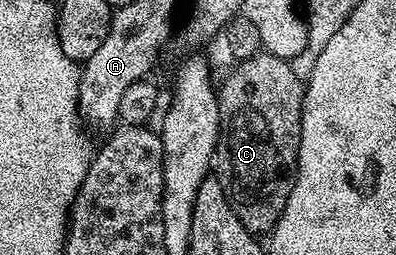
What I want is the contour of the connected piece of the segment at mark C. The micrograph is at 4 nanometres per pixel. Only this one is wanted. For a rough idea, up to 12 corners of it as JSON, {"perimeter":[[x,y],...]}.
{"perimeter":[[259,52],[218,90],[216,170],[266,236],[296,184],[303,79]]}

